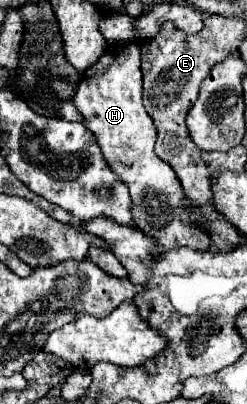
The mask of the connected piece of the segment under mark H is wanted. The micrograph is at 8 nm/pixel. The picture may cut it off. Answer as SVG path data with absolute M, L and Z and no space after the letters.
M128 43L104 53L104 57L100 57L92 69L86 69L72 101L84 115L84 125L96 135L110 169L124 183L128 183L132 213L138 229L154 237L162 249L190 247L206 251L210 247L210 239L206 231L188 221L188 215L182 209L184 191L174 169L154 153L156 127L142 105L140 49L136 43Z

